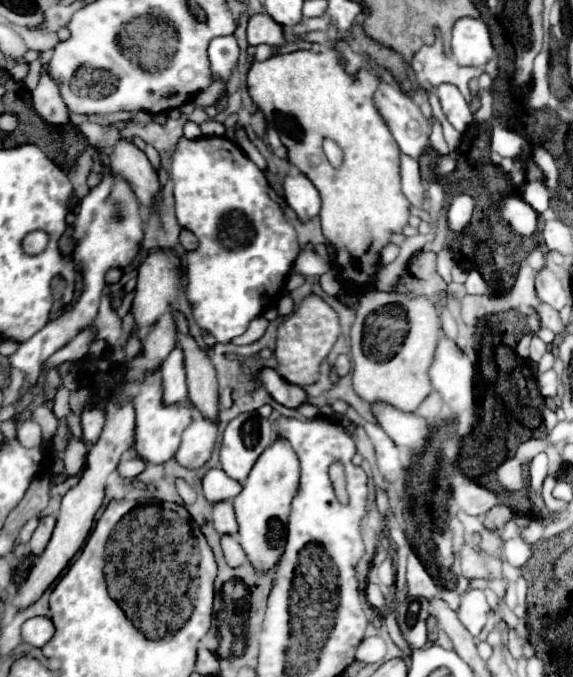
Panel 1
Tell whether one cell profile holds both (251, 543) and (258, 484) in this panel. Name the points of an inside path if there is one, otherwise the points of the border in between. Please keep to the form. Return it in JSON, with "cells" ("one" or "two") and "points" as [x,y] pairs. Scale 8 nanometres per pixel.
{"cells":"one","points":[[262,514]]}

